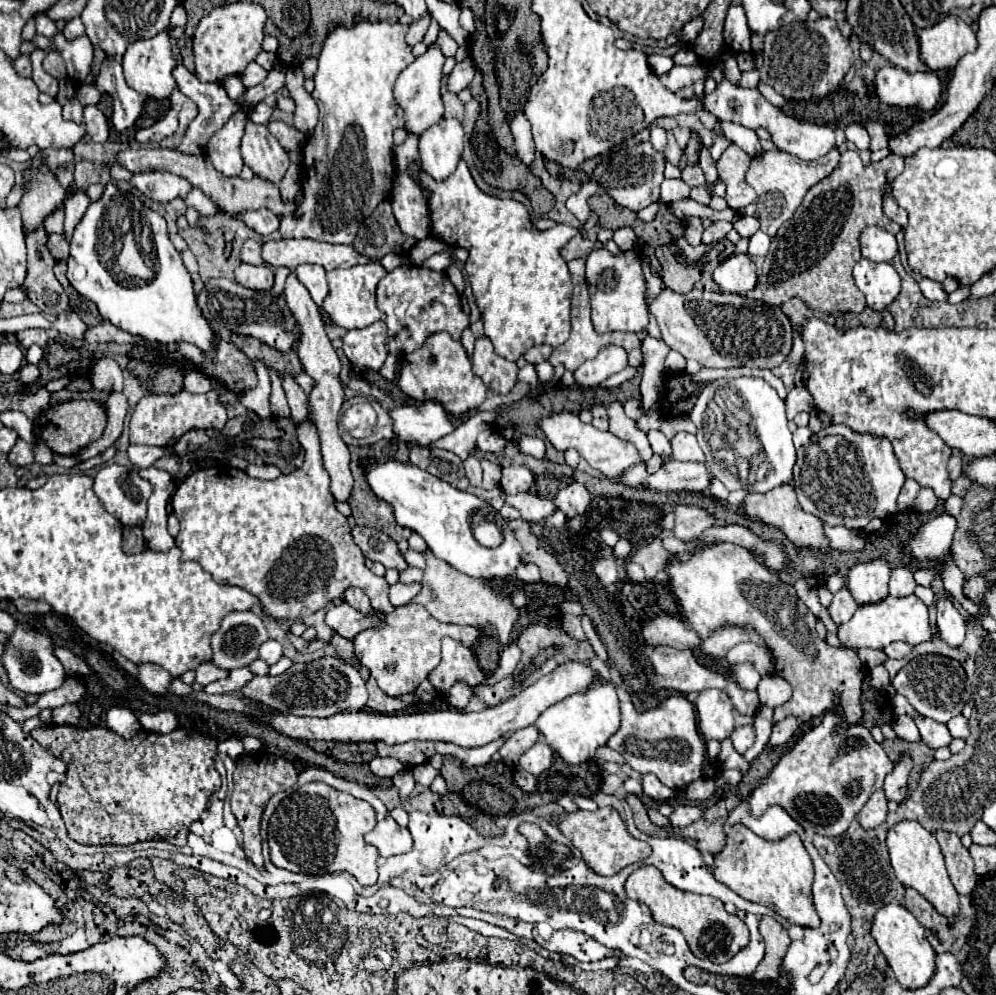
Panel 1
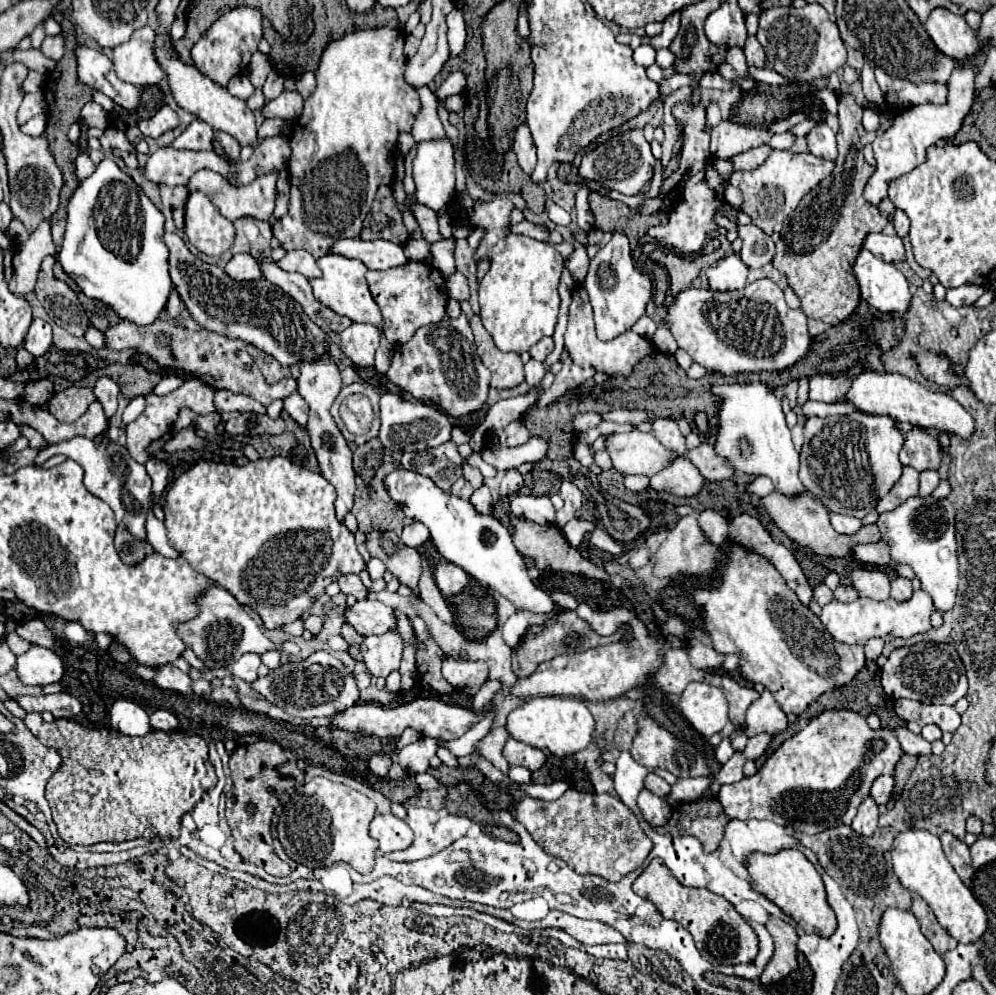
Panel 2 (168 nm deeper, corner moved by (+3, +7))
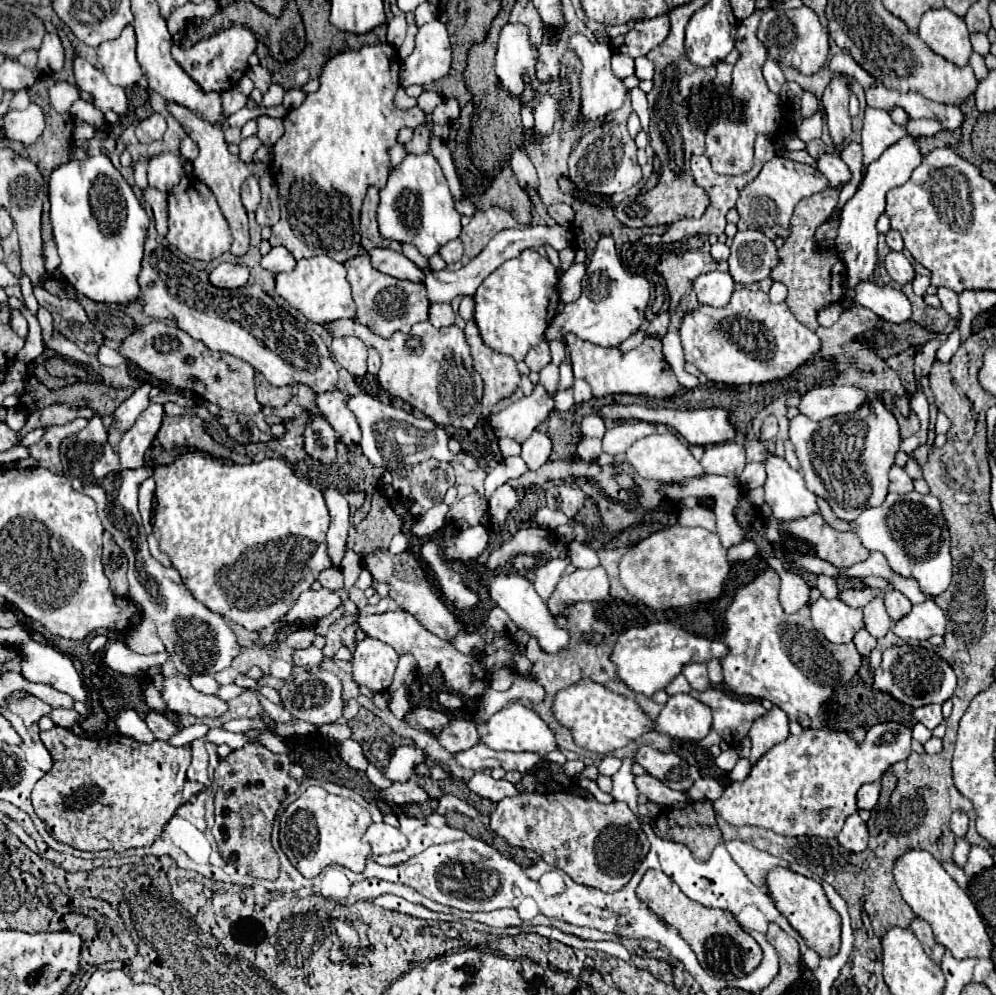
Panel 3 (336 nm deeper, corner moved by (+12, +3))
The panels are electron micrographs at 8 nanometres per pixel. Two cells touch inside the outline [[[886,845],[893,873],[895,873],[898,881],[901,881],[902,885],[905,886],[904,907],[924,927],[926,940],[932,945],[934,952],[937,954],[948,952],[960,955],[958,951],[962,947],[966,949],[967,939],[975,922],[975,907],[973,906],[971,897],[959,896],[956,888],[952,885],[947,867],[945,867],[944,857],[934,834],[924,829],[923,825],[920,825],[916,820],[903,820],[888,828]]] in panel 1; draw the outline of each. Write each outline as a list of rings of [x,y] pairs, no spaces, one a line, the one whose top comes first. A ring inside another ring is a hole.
[[[903,820],[888,828],[886,845],[893,873],[905,887],[916,889],[938,913],[952,917],[959,911],[959,895],[952,885],[944,857],[934,834],[924,829],[916,820]]]
[[[905,887],[903,904],[924,927],[926,940],[935,953],[960,955],[958,951],[962,947],[966,949],[975,922],[975,907],[971,897],[959,896],[958,914],[950,918],[938,913],[930,902],[911,887]]]

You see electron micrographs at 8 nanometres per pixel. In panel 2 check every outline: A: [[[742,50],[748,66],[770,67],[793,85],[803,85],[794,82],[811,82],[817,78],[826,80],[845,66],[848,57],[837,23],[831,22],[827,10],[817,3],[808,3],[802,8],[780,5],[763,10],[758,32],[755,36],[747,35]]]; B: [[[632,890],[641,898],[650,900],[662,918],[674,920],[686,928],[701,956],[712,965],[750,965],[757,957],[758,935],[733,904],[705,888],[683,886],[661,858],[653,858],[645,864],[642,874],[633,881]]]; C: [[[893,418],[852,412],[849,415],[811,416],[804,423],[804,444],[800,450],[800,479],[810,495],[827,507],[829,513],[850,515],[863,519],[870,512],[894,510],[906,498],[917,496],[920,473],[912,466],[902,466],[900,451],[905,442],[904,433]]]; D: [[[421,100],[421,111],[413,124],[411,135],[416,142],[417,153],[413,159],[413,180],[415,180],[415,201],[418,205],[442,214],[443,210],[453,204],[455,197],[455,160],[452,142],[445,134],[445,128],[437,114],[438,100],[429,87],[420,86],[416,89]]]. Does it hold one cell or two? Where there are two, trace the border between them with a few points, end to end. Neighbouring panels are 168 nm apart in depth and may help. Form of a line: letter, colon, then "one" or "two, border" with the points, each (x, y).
A: two, border (755, 35), (756, 40), (763, 48), (766, 66)
B: one
C: two, border (902, 466), (900, 476), (876, 504), (876, 509)
D: two, border (445, 138), (420, 141), (416, 144)

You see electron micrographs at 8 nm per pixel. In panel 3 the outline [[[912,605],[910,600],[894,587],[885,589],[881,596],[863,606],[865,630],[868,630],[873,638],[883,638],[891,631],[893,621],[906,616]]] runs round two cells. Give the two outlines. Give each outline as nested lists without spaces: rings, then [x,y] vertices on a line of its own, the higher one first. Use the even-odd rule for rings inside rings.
[[[894,587],[885,589],[885,591],[881,593],[881,596],[888,612],[888,617],[893,621],[906,616],[906,614],[910,612],[910,609],[912,609],[913,604],[911,604],[910,600],[908,600],[902,592],[895,590]]]
[[[877,596],[868,605],[863,606],[865,630],[876,639],[886,636],[891,631],[893,620],[888,617],[882,596]]]

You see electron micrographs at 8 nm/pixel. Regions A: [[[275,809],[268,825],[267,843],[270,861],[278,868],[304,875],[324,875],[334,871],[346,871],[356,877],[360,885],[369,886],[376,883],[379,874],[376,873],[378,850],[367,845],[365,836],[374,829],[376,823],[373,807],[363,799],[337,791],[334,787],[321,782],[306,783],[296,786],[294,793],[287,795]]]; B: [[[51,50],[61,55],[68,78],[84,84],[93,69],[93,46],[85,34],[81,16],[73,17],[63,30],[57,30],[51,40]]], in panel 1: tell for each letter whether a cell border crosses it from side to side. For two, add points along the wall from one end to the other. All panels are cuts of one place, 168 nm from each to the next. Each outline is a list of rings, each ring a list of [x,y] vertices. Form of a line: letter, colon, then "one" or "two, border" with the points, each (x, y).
A: one
B: two, border (63, 30), (63, 34), (69, 39), (85, 34)

